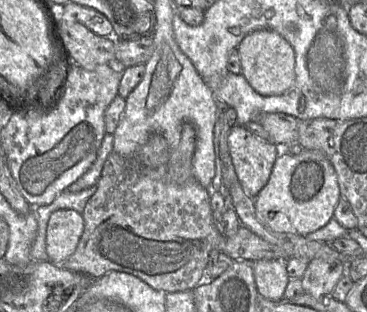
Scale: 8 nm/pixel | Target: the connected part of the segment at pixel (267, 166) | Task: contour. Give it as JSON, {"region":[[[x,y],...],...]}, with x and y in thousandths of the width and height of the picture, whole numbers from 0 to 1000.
{"region":[[[646,401],[627,417],[621,462],[649,577],[665,615],[695,635],[736,571],[760,471]]]}

